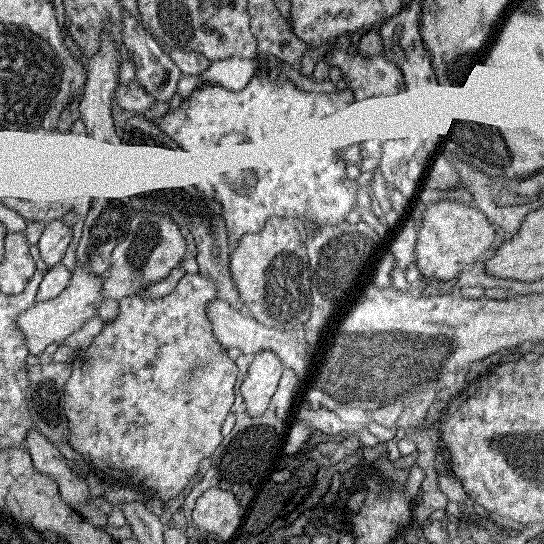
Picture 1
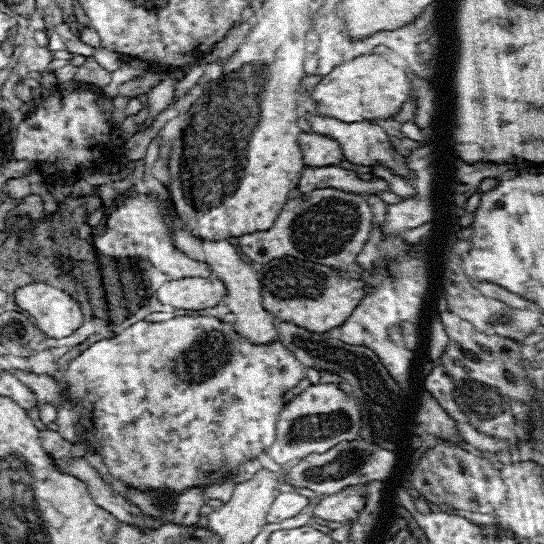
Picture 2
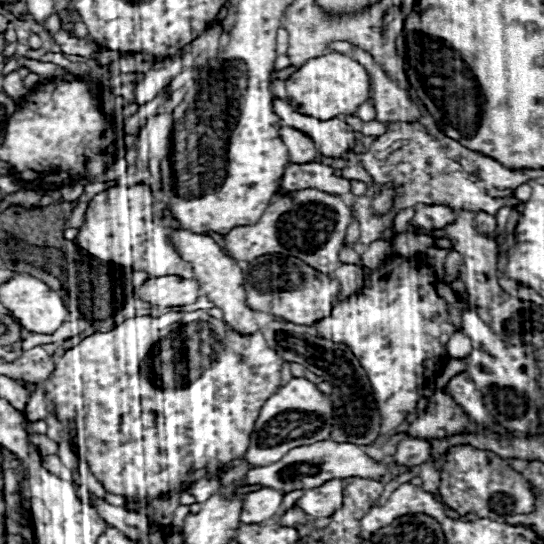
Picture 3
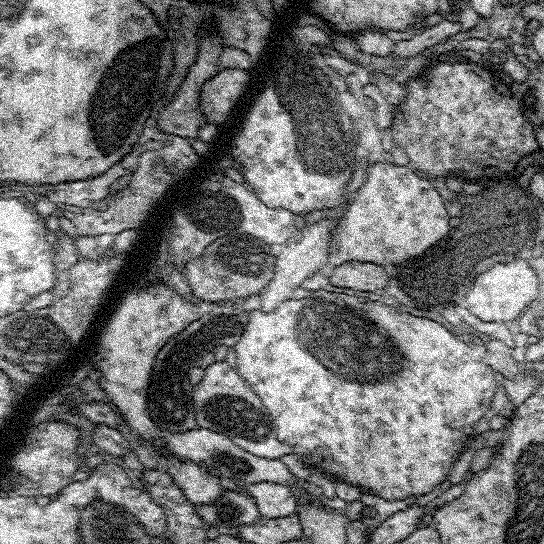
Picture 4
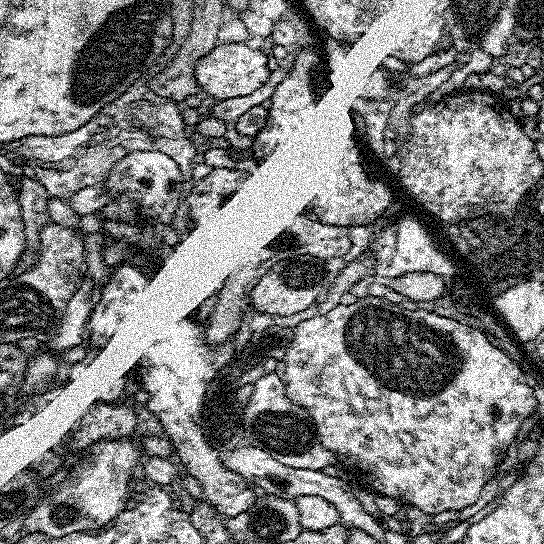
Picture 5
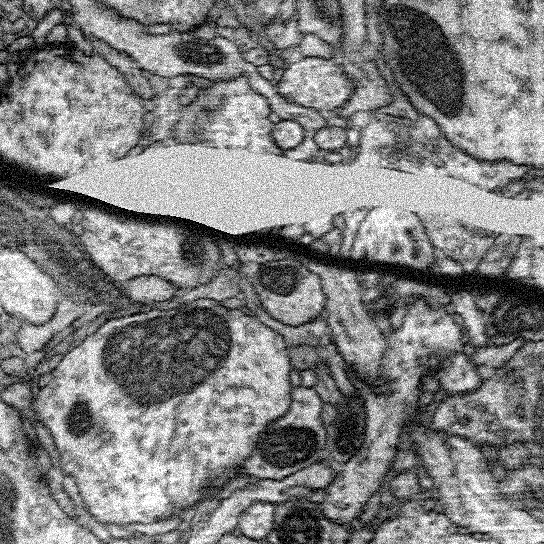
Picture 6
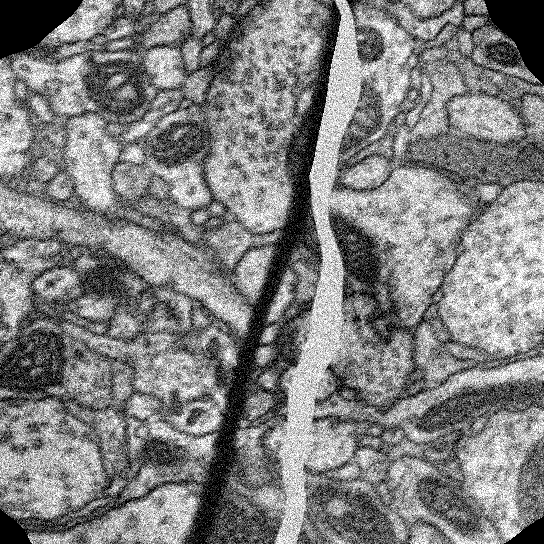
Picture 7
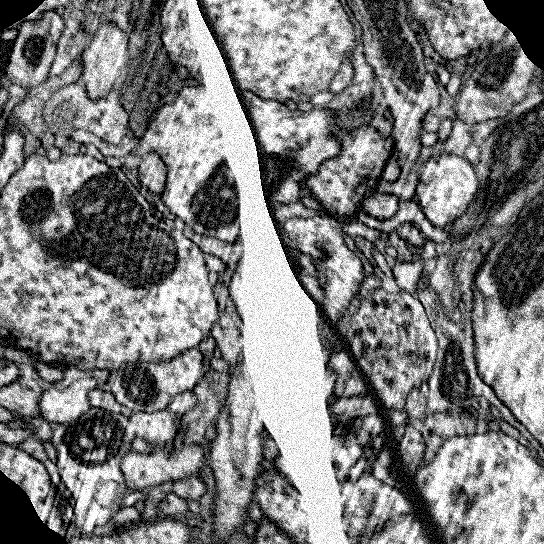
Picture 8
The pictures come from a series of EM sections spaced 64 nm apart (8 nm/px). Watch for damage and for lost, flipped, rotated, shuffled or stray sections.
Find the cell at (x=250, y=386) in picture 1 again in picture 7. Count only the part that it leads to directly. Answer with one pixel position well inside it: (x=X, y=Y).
(x=368, y=173)

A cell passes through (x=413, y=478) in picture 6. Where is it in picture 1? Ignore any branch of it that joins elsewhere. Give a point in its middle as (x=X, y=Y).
(x=132, y=97)

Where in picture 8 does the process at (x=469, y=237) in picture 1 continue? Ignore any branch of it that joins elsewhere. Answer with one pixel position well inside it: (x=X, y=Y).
(x=446, y=186)

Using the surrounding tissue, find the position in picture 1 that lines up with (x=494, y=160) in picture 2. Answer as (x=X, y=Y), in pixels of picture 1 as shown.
(x=424, y=8)

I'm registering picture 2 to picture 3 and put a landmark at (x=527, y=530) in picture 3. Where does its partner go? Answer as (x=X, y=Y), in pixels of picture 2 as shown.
(x=501, y=527)

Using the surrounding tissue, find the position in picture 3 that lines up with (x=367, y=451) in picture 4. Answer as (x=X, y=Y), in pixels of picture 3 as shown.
(x=164, y=459)

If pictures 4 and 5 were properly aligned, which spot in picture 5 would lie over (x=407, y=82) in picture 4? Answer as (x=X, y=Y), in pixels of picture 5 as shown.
(x=422, y=119)

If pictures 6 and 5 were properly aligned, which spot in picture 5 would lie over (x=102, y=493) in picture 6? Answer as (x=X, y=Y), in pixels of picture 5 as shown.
(x=469, y=483)

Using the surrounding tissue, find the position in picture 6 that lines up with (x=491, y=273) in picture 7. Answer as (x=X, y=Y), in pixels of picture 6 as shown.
(x=84, y=149)

